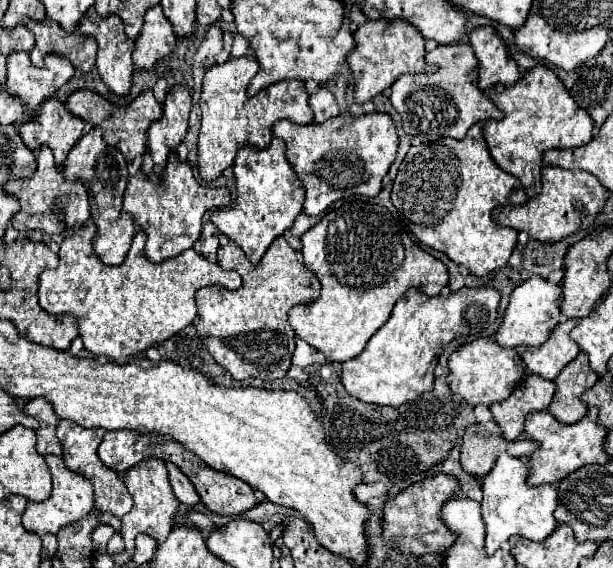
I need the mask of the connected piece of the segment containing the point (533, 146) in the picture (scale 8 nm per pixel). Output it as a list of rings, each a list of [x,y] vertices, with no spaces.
[[[546,66],[528,70],[514,86],[492,86],[486,90],[496,108],[504,112],[502,120],[488,120],[482,126],[490,156],[508,174],[516,176],[528,198],[540,194],[540,168],[542,152],[548,148],[578,148],[588,144],[594,136],[594,124],[588,112],[584,112],[566,92],[560,78]]]

